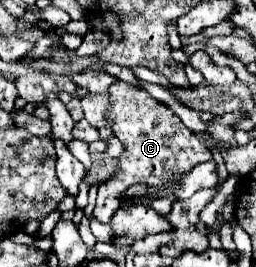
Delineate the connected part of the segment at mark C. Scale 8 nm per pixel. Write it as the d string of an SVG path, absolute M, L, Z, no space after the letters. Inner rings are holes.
M118 81L118 85L110 89L106 121L110 123L114 137L122 141L124 153L116 159L118 165L114 167L112 175L98 187L94 217L102 223L108 223L108 219L120 207L120 195L132 185L144 183L148 189L160 191L162 187L168 187L176 177L190 173L194 165L212 157L210 149L180 121L172 109L168 109L168 105L156 101L146 91L130 83Z

